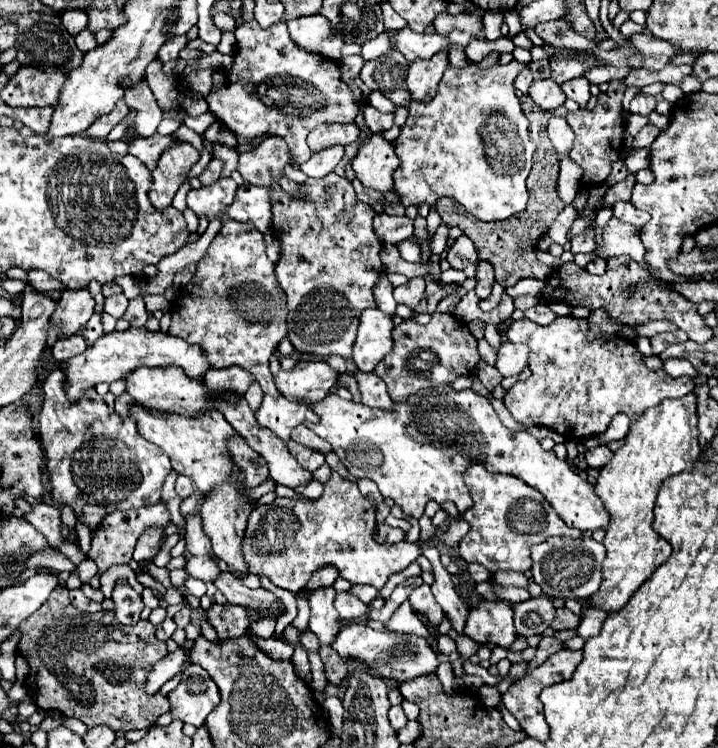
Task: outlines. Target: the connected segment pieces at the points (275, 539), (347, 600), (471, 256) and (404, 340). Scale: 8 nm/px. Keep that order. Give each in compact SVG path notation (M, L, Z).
M333 472L323 486L325 490L317 500L275 498L271 504L263 504L251 512L243 540L243 556L253 574L265 574L273 584L297 592L315 570L333 566L351 584L369 584L381 590L391 574L403 572L417 560L421 552L419 544L375 542L375 506L369 504L355 482Z
M339 592L337 600L335 600L335 608L337 608L341 620L359 620L367 612L367 604L363 604L351 592Z
M465 234L459 236L455 240L455 244L449 248L447 260L449 260L451 268L463 270L467 274L467 278L475 278L475 268L477 268L479 256L477 256L477 250L475 250L473 242Z
M435 312L427 326L413 320L405 320L395 328L395 346L383 362L375 368L375 374L387 384L387 392L393 402L403 402L421 388L451 384L461 374L471 374L479 362L477 340L469 332L467 324L451 314Z

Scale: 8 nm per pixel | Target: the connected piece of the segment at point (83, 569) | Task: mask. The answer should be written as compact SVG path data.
M89 558L79 564L74 572L82 583L88 583L89 580L97 574L98 568L95 562Z

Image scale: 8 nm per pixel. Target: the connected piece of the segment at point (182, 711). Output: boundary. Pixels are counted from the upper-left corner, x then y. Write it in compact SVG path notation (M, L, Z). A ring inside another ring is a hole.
M187 664L181 678L179 686L169 692L171 714L181 722L201 726L207 714L219 704L219 688L211 682L211 676L195 664Z

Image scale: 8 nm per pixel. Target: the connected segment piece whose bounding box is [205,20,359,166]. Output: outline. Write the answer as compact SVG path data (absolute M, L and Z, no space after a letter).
M255 20L243 22L237 28L237 52L235 62L229 70L227 84L221 88L213 86L205 100L209 104L209 110L237 136L239 144L247 144L267 134L277 134L287 140L291 156L295 158L297 166L307 162L307 158L311 158L311 150L305 138L315 126L325 122L339 122L339 124L355 122L355 116L359 112L359 106L353 100L349 86L341 80L339 64L335 60L311 54L295 46L291 36L287 34L285 22L277 22L271 28L261 28Z

